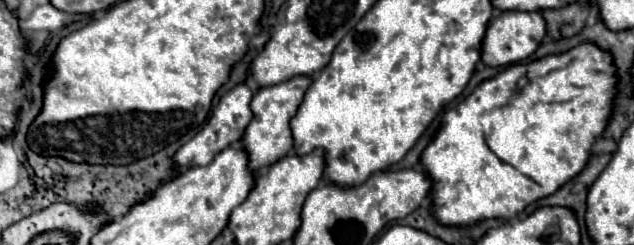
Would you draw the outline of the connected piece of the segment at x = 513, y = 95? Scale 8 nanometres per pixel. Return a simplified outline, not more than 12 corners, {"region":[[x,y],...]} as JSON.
{"region":[[515,64],[419,156],[431,216],[513,218],[585,168],[615,64]]}

